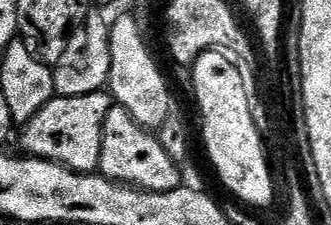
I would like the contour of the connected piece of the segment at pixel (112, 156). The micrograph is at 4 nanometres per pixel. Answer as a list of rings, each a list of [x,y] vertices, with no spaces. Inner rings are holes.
[[[111,104],[108,111],[108,119],[104,119],[104,137],[100,143],[100,163],[97,172],[110,181],[120,181],[124,185],[132,185],[135,189],[146,189],[149,193],[163,193],[173,189],[183,188],[183,170],[180,165],[169,157],[168,152],[164,151],[160,139],[151,130],[144,128],[124,107],[120,104]]]

